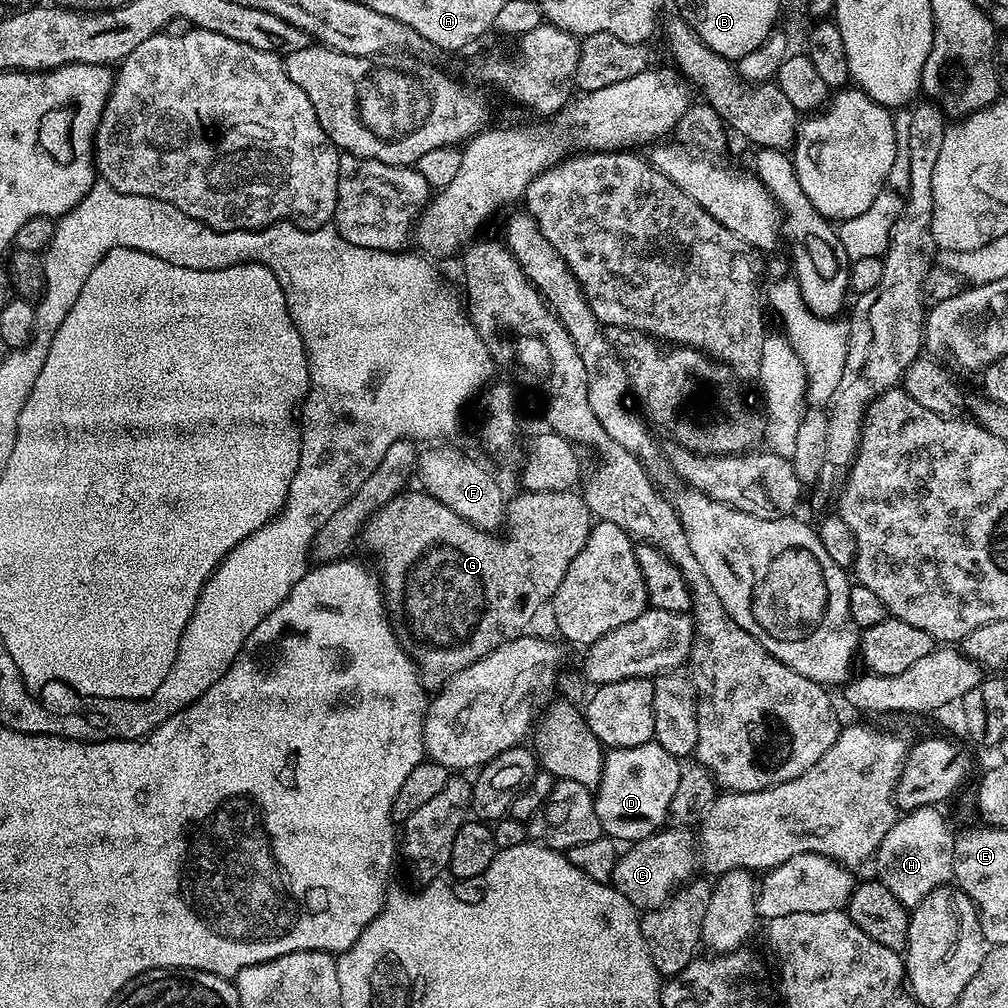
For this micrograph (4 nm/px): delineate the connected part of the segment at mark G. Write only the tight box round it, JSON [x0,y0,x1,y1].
[362,490,594,690]

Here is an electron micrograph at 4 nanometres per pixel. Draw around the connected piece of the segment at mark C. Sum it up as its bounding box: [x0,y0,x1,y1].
[611,826,698,910]

